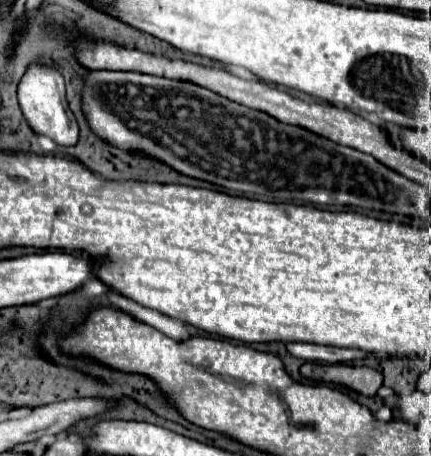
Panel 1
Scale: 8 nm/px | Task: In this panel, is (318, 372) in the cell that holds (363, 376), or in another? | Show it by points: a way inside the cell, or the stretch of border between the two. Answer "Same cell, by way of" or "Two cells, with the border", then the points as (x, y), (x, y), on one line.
Same cell, by way of (341, 375)

